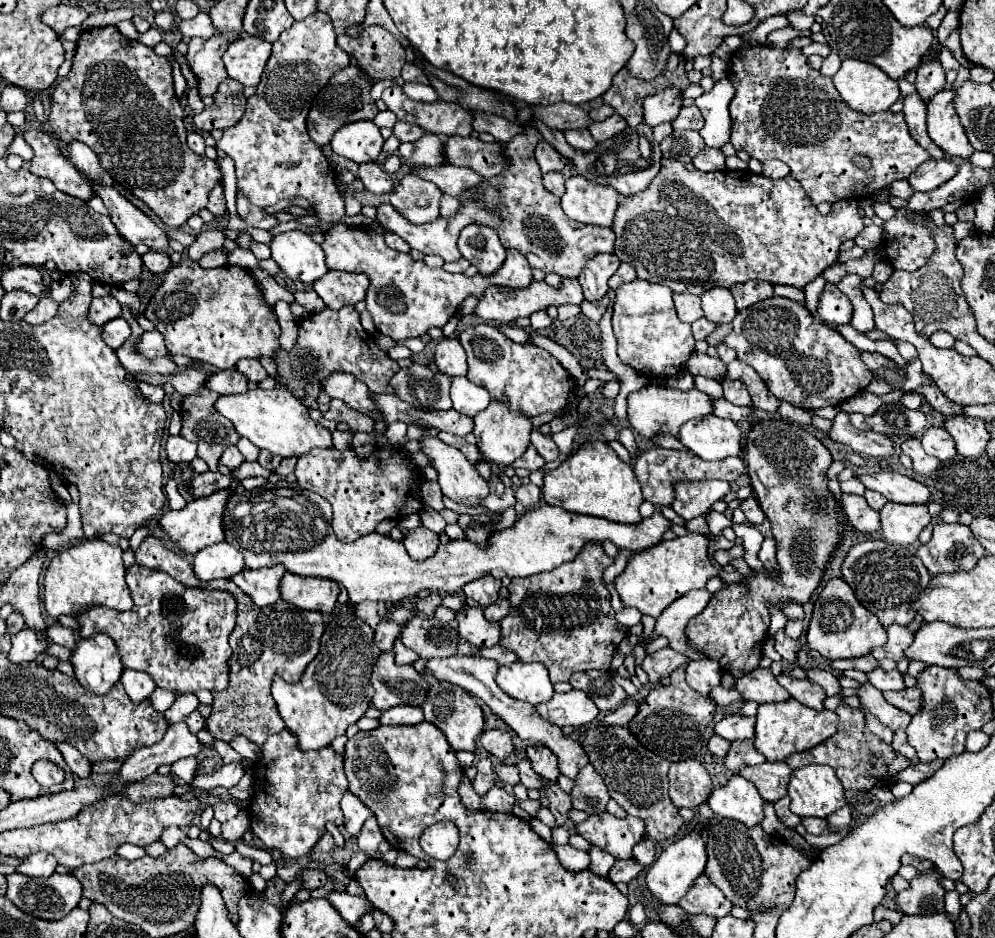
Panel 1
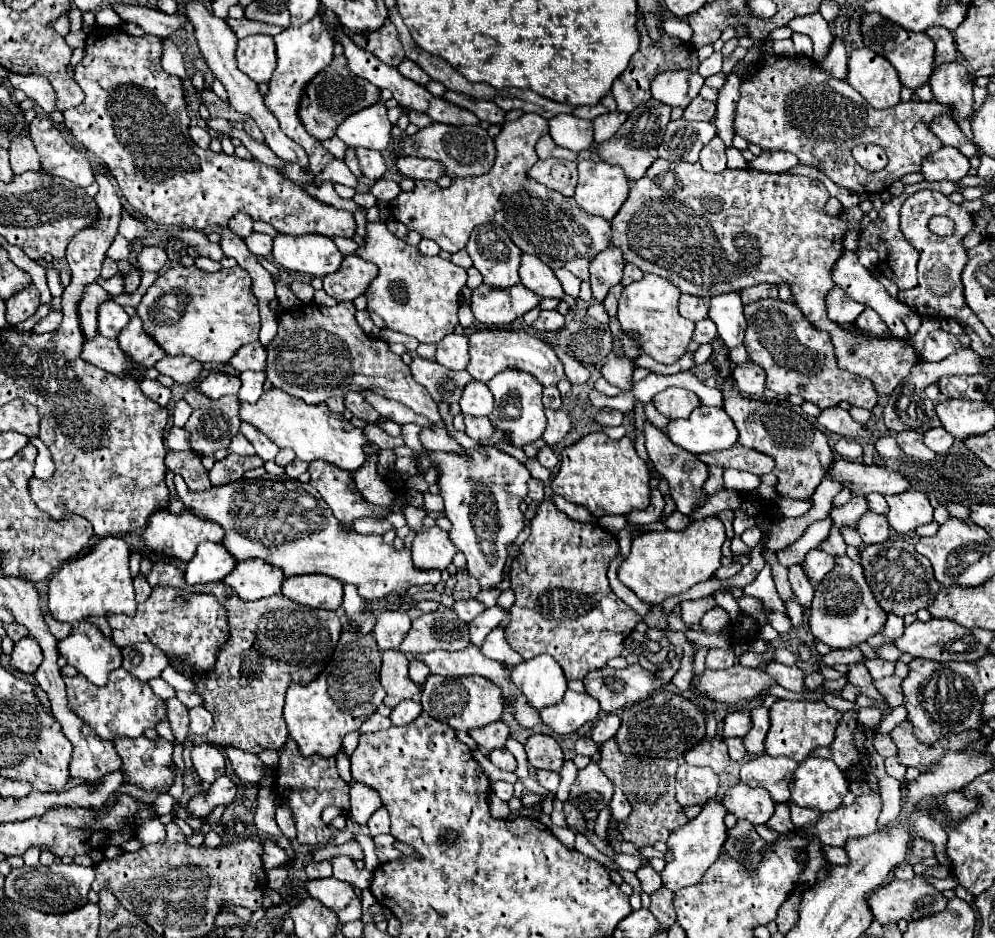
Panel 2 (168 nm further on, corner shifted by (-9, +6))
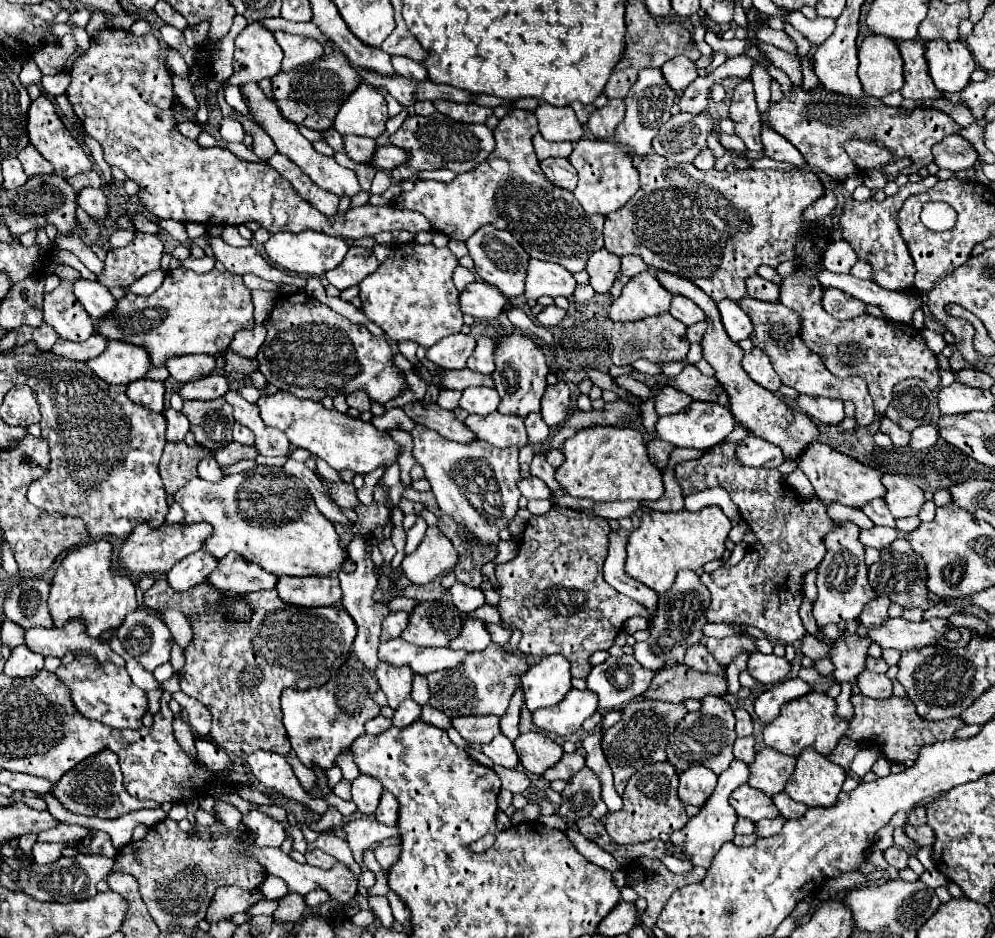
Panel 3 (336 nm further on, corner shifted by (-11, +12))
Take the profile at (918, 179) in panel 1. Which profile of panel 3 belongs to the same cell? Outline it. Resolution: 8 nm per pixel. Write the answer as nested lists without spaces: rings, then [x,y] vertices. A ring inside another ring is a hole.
[[[953,134],[947,136],[943,142],[935,144],[933,148],[933,162],[939,168],[947,168],[947,170],[965,170],[971,168],[977,162],[977,152],[975,148],[961,136]]]

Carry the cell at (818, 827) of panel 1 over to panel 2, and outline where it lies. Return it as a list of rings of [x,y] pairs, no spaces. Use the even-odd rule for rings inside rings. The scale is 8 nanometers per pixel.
[[[791,800],[787,802],[789,810],[791,810],[791,820],[795,824],[795,828],[801,828],[805,824],[813,824],[817,822],[817,816],[821,816],[817,810],[809,810],[809,808],[797,808]]]

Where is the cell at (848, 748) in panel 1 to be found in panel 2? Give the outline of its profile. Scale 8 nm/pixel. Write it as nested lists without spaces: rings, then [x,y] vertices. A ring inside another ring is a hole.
[[[843,714],[843,718],[839,720],[839,726],[837,726],[833,744],[827,748],[813,750],[811,756],[833,760],[837,764],[837,768],[841,768],[843,772],[849,772],[851,768],[859,766],[861,758],[859,758],[857,748],[851,742],[853,730],[855,730],[855,714]]]

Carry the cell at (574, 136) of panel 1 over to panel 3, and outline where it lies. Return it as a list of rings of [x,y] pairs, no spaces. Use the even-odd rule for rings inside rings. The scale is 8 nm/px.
[[[541,104],[535,110],[535,116],[539,120],[539,132],[549,142],[577,142],[583,138],[583,126],[569,106],[557,108],[551,104]]]

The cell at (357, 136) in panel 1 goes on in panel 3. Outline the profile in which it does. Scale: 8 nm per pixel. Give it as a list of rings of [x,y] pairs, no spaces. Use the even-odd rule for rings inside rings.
[[[361,84],[339,108],[335,116],[335,130],[343,136],[367,136],[379,138],[385,132],[385,122],[389,120],[387,102],[377,88]]]

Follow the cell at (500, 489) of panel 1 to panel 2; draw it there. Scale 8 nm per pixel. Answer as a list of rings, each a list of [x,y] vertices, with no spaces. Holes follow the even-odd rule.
[[[491,446],[465,450],[465,456],[451,452],[429,452],[431,466],[439,470],[437,486],[445,502],[445,516],[451,520],[449,540],[467,558],[467,572],[475,576],[483,590],[501,582],[507,562],[507,546],[523,530],[523,512],[519,504],[527,496],[529,470],[513,456]]]

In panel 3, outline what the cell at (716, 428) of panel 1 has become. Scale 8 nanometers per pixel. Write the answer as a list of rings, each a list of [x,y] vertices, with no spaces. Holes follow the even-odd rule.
[[[691,402],[683,412],[659,418],[655,426],[657,436],[661,440],[671,442],[673,446],[685,446],[685,448],[711,448],[723,442],[733,432],[733,428],[735,428],[735,420],[729,408],[715,402]]]

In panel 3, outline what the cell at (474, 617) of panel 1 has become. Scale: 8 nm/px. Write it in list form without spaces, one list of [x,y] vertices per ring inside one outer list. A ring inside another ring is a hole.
[[[455,582],[449,592],[451,592],[453,604],[457,606],[459,612],[473,612],[473,610],[477,610],[479,606],[485,604],[485,594],[481,590],[469,588],[461,582]]]

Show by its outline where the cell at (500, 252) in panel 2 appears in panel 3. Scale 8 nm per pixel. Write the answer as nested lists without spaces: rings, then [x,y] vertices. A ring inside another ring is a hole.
[[[485,224],[467,240],[467,248],[469,248],[469,256],[475,262],[475,272],[481,280],[497,286],[509,298],[517,298],[523,294],[525,268],[529,262],[529,254],[507,230],[499,230],[493,224]]]

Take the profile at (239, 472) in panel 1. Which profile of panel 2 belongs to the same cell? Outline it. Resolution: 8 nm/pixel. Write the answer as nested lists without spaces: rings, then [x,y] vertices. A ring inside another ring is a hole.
[[[229,454],[227,458],[215,462],[215,466],[209,470],[209,480],[213,486],[223,486],[223,484],[239,480],[243,476],[243,472],[247,472],[251,468],[259,468],[259,466],[263,466],[263,460],[257,456]]]

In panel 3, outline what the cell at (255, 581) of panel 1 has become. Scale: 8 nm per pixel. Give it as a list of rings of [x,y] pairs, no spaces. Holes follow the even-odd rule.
[[[233,552],[219,560],[219,566],[211,572],[209,582],[227,594],[249,594],[259,590],[275,590],[277,578],[259,568],[259,564],[251,564]]]

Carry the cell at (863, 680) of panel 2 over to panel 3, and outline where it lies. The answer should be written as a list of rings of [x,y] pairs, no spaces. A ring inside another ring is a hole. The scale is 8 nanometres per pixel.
[[[845,632],[839,638],[839,642],[833,644],[831,660],[835,664],[833,676],[837,678],[837,682],[855,684],[859,672],[865,670],[869,644],[871,644],[871,640],[867,636],[849,634],[849,632]]]

